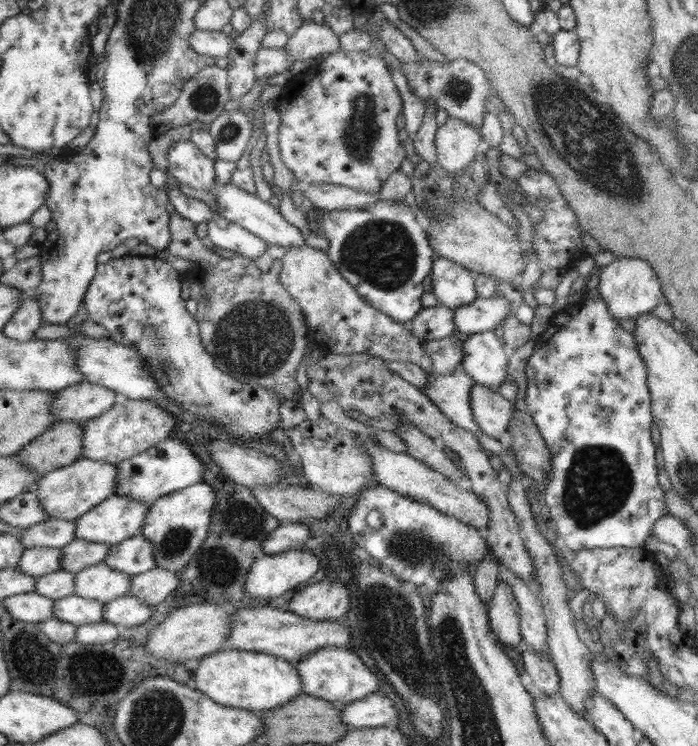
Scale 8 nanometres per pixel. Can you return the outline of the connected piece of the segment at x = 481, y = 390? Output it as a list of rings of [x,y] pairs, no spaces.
[[[476,382],[470,397],[470,407],[480,430],[496,440],[507,441],[508,426],[517,410],[515,402]]]

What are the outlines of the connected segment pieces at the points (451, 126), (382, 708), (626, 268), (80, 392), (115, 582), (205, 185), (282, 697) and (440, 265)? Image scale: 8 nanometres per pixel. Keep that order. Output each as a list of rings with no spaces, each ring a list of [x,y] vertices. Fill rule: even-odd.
[[[449,116],[436,132],[437,163],[450,175],[458,175],[476,159],[483,145],[479,128]]]
[[[379,692],[368,694],[356,701],[342,703],[340,717],[352,728],[374,728],[397,726],[400,722],[400,710],[394,706],[394,700]]]
[[[616,258],[615,262],[600,271],[598,292],[605,302],[606,311],[616,321],[637,320],[644,314],[654,314],[663,293],[657,275],[645,261],[636,258]]]
[[[80,382],[56,392],[52,410],[60,421],[87,421],[104,414],[116,404],[117,394],[104,386]]]
[[[102,561],[74,573],[74,581],[74,595],[107,604],[115,598],[128,595],[132,575],[114,570]]]
[[[176,140],[176,143],[170,144],[167,153],[169,164],[166,172],[171,181],[184,184],[192,190],[212,190],[217,180],[214,173],[215,161],[204,156],[190,140]]]
[[[222,648],[205,656],[199,667],[192,671],[192,679],[196,680],[198,690],[212,697],[214,702],[250,711],[277,708],[302,693],[302,677],[291,661],[236,648]]]
[[[440,258],[433,262],[432,289],[440,305],[458,309],[479,298],[475,283],[476,276],[464,266]]]

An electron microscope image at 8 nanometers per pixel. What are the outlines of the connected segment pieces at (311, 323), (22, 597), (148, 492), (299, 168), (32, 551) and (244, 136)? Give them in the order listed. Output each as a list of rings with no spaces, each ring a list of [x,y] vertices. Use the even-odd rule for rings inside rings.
[[[269,245],[266,253],[258,259],[250,259],[259,270],[268,272],[276,260],[282,262],[280,283],[288,290],[292,298],[298,301],[307,325],[307,338],[310,342],[332,354],[368,353],[385,361],[400,361],[417,364],[426,372],[432,374],[452,374],[464,360],[464,341],[450,335],[441,339],[422,339],[408,331],[402,323],[389,318],[380,310],[376,311],[368,302],[358,295],[358,292],[338,273],[326,253],[315,250],[310,246],[300,249],[284,249]]]
[[[32,591],[8,596],[2,602],[12,618],[40,623],[52,619],[55,600]]]
[[[174,435],[163,441],[157,441],[148,450],[119,462],[118,478],[114,494],[121,497],[130,497],[150,506],[162,495],[182,490],[186,486],[201,483],[206,472],[204,460],[194,453],[196,450],[189,445],[187,440],[178,439]]]
[[[368,51],[329,53],[311,66],[310,71],[296,74],[290,88],[284,88],[280,100],[279,148],[288,170],[302,184],[331,184],[358,191],[380,191],[390,175],[406,159],[398,138],[396,118],[403,111],[402,95],[394,83],[392,71],[382,58]]]
[[[34,547],[25,549],[16,569],[34,577],[44,576],[62,568],[62,549]]]
[[[239,110],[224,111],[210,126],[209,133],[216,145],[216,158],[237,162],[250,142],[252,127],[248,115]]]

